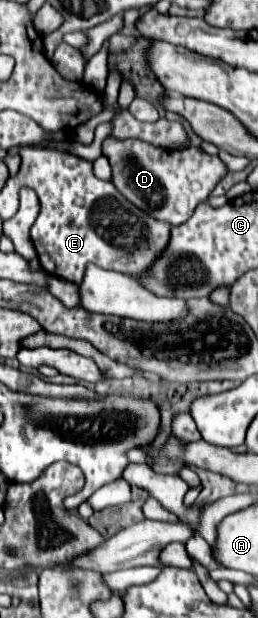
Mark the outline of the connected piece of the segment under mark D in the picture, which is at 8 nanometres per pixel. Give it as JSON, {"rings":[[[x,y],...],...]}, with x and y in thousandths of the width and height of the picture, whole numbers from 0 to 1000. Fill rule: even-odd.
{"rings":[[[411,222],[395,231],[395,248],[426,257],[434,296],[450,299],[450,306],[504,328],[674,367],[729,358],[760,332],[791,328],[853,296],[853,290],[868,290],[868,283],[884,280],[884,270],[853,261],[853,254],[822,254],[775,238],[659,244],[612,241],[543,225],[450,228],[434,222]]]}

